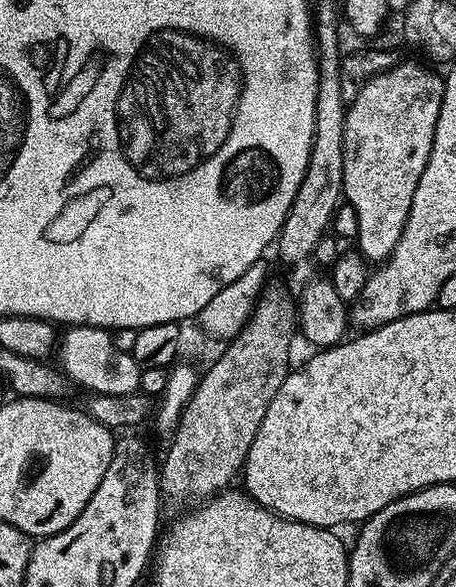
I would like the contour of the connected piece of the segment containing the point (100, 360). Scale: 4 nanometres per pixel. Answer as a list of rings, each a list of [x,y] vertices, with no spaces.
[[[71,326],[66,336],[61,336],[61,370],[70,376],[75,384],[88,387],[95,396],[132,395],[141,388],[143,368],[138,366],[133,354],[118,352],[113,347],[111,332],[104,327]]]

